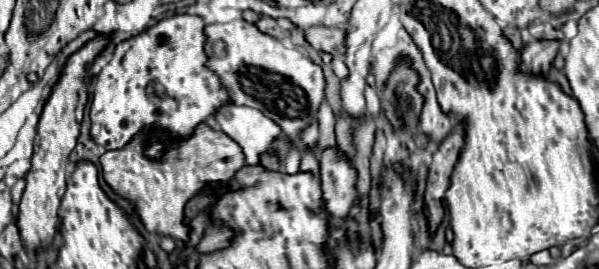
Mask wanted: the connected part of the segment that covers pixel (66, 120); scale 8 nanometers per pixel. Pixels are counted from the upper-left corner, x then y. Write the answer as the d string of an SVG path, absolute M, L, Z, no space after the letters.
M102 34L94 40L90 40L88 44L84 44L76 54L70 56L70 60L68 60L58 84L54 86L52 96L48 98L44 112L40 116L38 150L32 156L32 170L26 174L26 190L22 194L22 200L18 206L18 218L16 218L16 226L20 230L24 248L30 252L50 246L52 238L56 234L58 208L60 208L60 200L66 190L68 156L76 146L84 106L88 102L88 74L90 74L90 68L92 68L96 56L100 54L100 50L106 44L108 44L108 36Z

